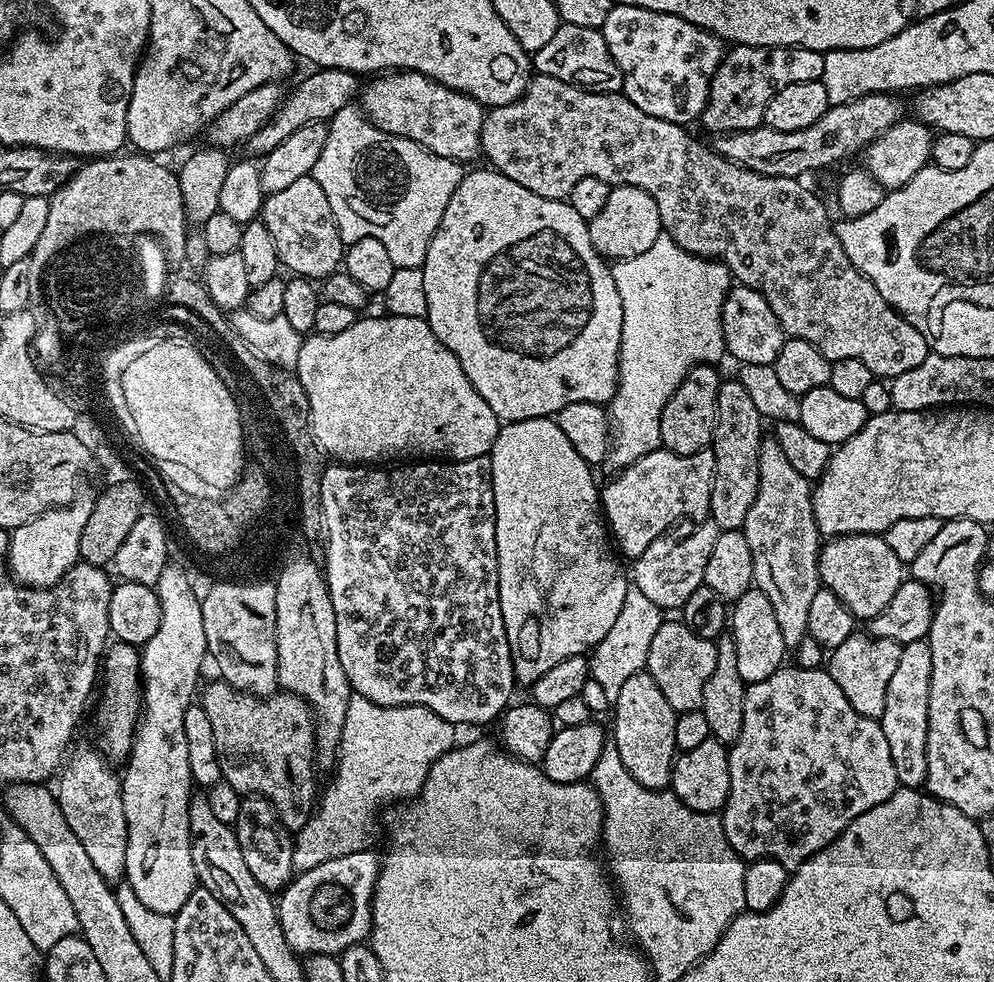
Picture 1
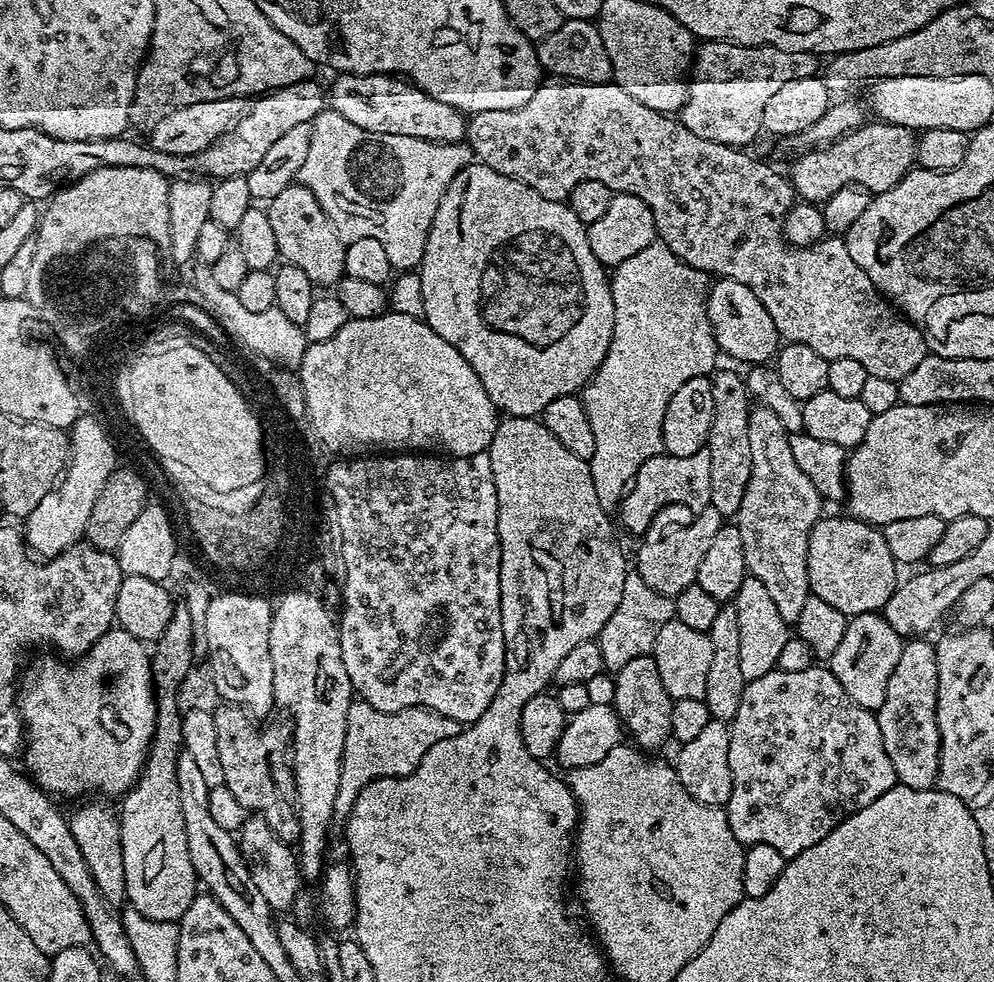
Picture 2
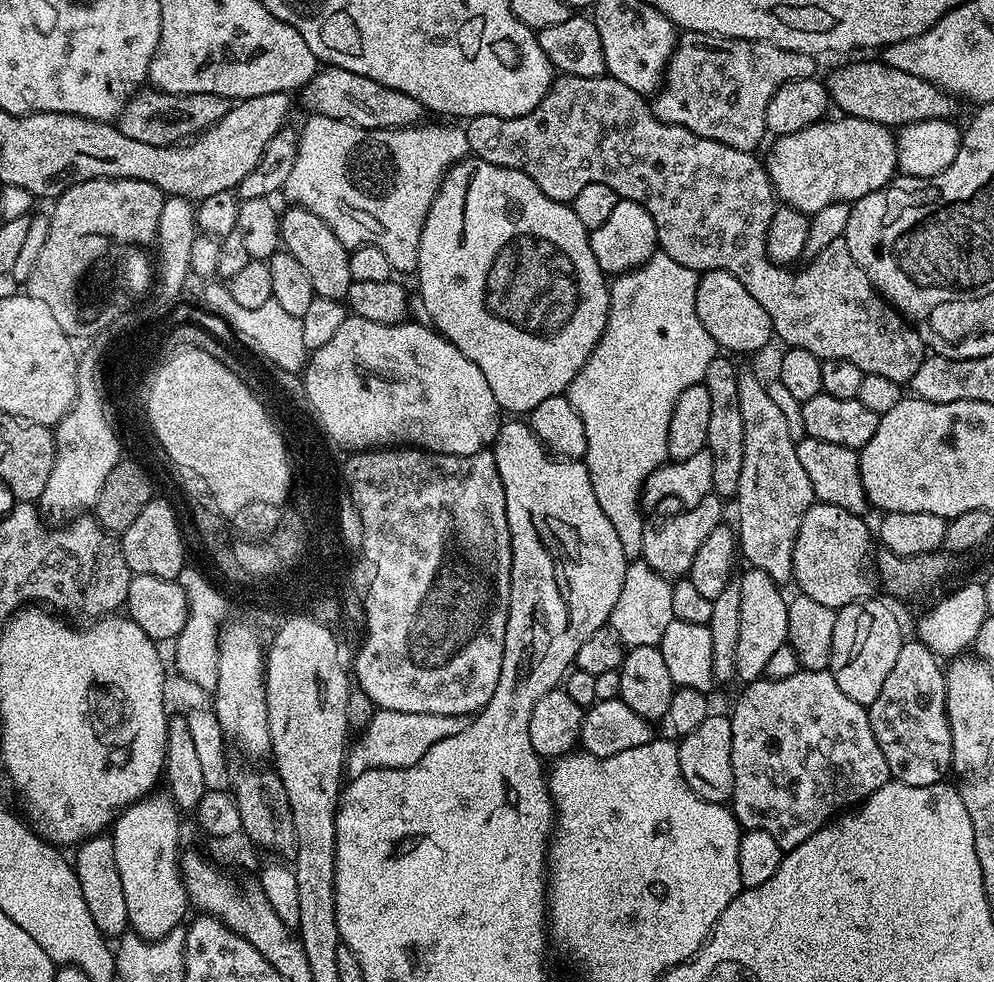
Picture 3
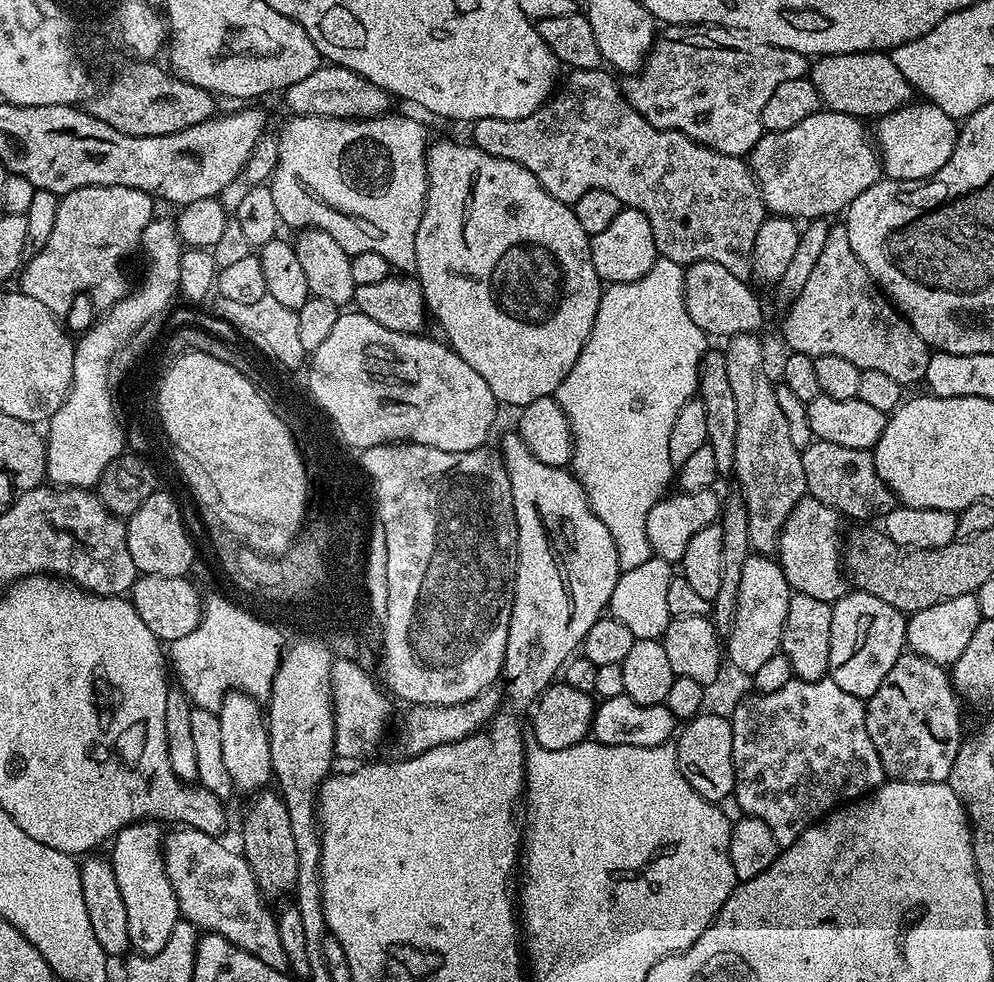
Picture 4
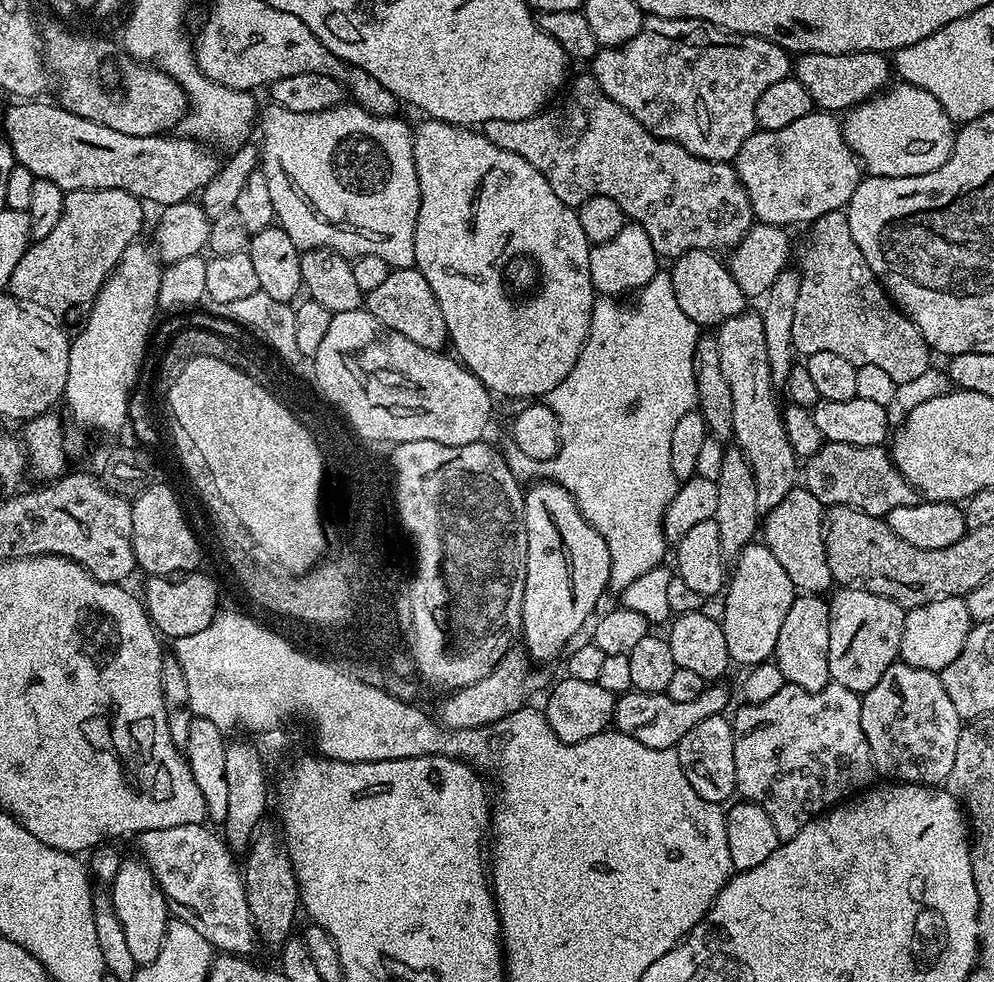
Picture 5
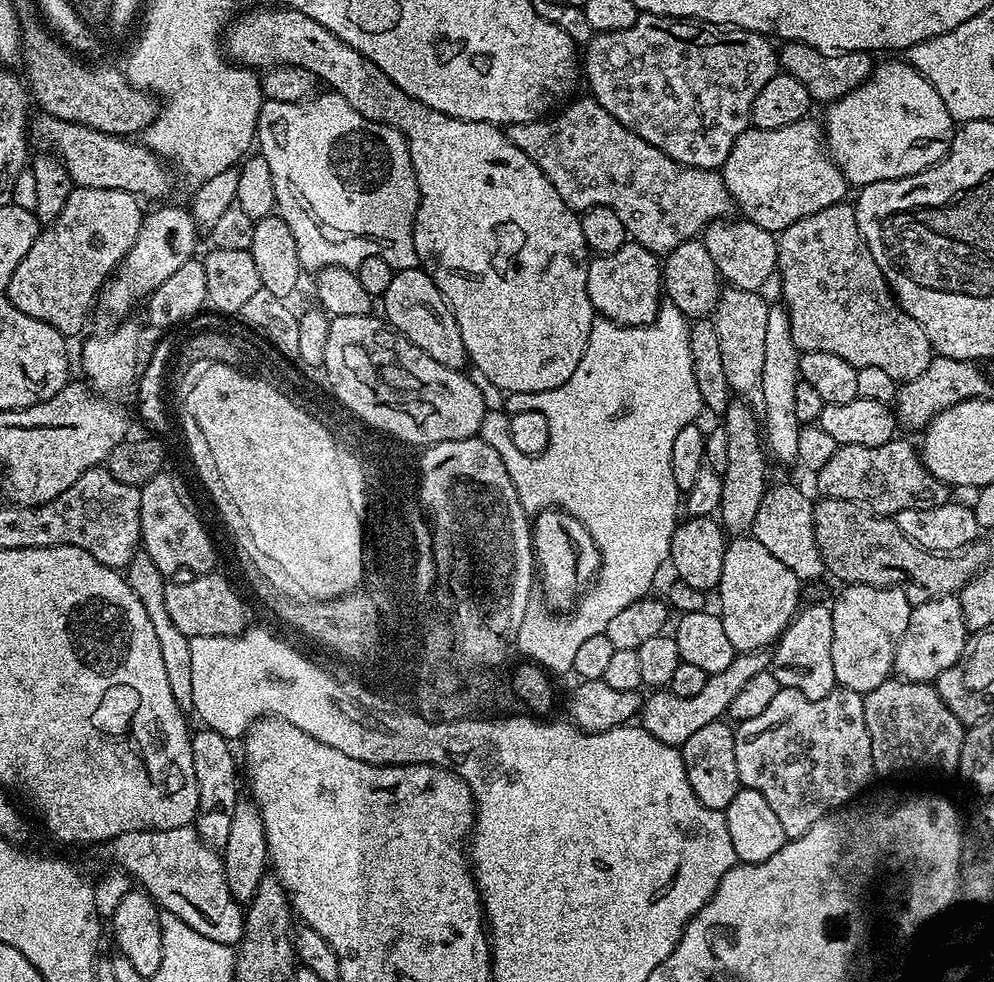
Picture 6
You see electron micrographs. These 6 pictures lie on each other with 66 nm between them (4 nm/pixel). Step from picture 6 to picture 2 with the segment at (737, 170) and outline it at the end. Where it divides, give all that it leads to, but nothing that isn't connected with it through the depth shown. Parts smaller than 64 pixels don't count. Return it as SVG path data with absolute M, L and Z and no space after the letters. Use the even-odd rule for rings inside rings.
M866 122L858 130L838 138L832 144L819 148L810 148L799 153L792 164L790 179L795 195L801 201L823 205L838 190L855 184L873 194L885 192L898 182L907 172L911 172L917 163L917 133L906 126L885 124L883 122Z

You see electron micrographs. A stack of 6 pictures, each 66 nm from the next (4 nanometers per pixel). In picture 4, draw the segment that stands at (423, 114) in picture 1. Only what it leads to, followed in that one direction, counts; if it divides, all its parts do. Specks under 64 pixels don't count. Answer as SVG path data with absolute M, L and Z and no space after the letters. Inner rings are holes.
M329 63L314 70L302 82L294 82L282 93L284 104L292 116L310 118L338 118L339 120L372 120L375 116L389 115L388 100L390 93L374 86L354 70L343 68L340 64Z

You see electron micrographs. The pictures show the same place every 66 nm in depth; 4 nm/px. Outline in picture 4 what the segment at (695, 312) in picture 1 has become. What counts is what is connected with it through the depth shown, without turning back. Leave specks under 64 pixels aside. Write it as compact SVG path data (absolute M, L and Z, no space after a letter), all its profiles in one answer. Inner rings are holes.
M657 258L654 266L642 278L625 284L609 284L601 291L598 302L598 314L594 318L594 326L590 330L590 338L586 338L586 346L582 346L582 354L578 354L578 362L570 370L570 374L558 386L554 393L556 400L562 406L566 418L572 427L572 463L571 471L574 473L584 493L588 495L588 501L592 512L602 518L606 530L610 530L610 538L614 538L614 546L618 550L618 562L621 569L630 569L641 566L652 558L650 538L646 536L646 518L650 510L669 491L668 483L673 483L674 466L670 462L670 429L674 426L674 418L678 418L678 410L686 406L688 400L697 395L700 383L700 360L710 348L709 337L694 322L690 322L690 314L686 314L686 302L684 301L684 268L675 264L672 260Z

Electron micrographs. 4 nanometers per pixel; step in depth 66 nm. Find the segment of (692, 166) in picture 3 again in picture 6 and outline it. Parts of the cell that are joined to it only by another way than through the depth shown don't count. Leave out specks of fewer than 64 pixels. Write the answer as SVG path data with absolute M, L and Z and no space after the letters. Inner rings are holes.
M584 94L581 100L575 100L571 101L573 104L569 108L561 107L547 118L514 124L510 128L514 146L518 146L518 150L522 150L522 154L526 154L526 158L550 178L550 186L558 190L562 202L577 213L594 206L610 206L610 210L618 214L622 226L626 226L629 237L657 254L666 254L683 240L699 237L705 229L700 225L700 168L683 167L674 158L662 154L658 146L650 146L650 142L638 138L638 134L622 126L622 122L618 122L618 118L614 118L614 114L607 112L591 95Z

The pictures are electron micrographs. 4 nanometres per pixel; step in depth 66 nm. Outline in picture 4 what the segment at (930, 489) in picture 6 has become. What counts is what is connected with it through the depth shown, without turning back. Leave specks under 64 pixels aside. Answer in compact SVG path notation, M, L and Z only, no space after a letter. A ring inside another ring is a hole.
M813 439L809 448L800 453L802 474L806 474L807 495L818 498L841 517L853 516L856 522L864 522L867 516L883 517L894 506L892 491L882 482L876 469L876 457L867 448L834 446L834 442Z

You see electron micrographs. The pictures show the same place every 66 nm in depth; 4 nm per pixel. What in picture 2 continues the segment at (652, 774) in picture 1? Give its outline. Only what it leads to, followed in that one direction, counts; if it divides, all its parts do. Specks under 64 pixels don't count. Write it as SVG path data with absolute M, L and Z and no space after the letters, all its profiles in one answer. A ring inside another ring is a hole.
M651 655L630 660L622 666L614 676L615 702L612 705L623 727L630 733L631 743L640 750L660 748L669 743L672 731L670 730L670 714L673 712L672 696L666 693L662 678L658 673L657 664Z

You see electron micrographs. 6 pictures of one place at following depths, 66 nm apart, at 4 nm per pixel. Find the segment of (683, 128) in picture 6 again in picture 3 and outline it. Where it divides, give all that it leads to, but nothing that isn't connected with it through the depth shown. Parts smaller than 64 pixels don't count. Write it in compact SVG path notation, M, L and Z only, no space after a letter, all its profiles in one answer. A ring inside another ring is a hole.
M684 32L668 59L664 83L651 101L652 112L662 122L682 126L702 138L722 142L734 150L755 153L766 137L766 106L786 82L813 78L817 57L810 52L786 50L761 40L739 40L705 32Z

